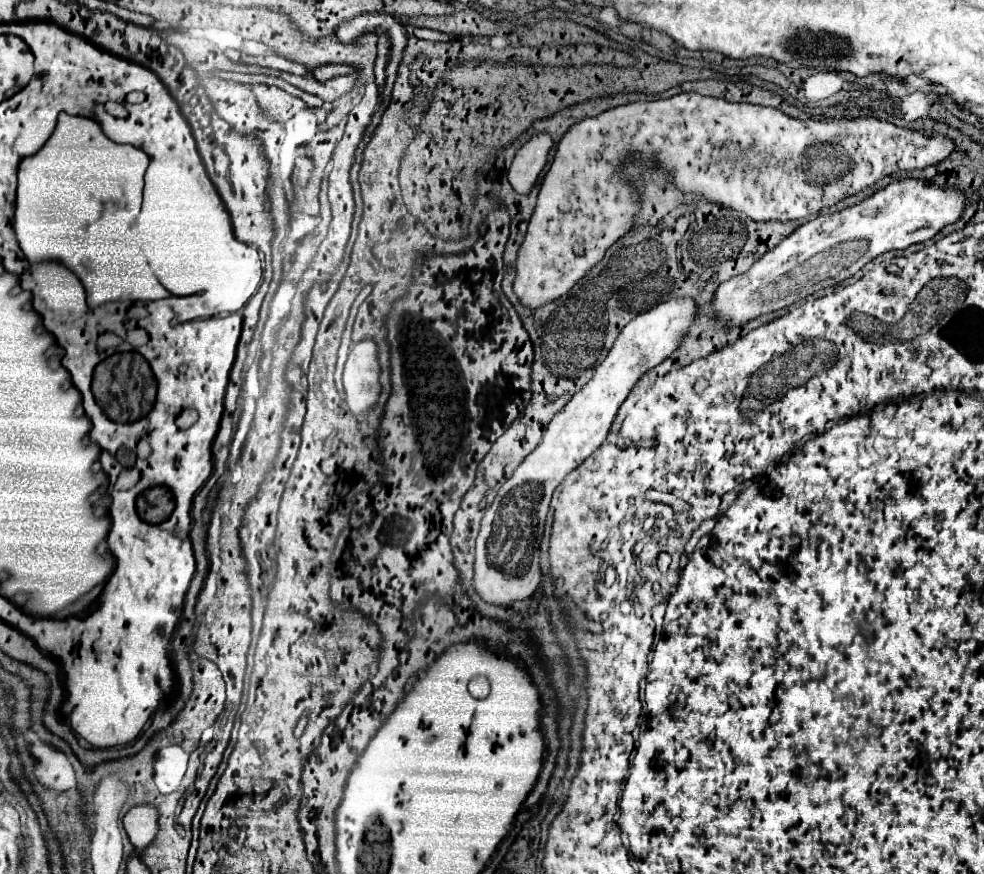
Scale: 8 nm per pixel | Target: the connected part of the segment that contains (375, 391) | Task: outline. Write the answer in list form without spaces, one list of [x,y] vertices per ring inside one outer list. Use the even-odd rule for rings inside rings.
[[[362,340],[350,348],[344,368],[346,402],[354,414],[370,410],[380,396],[380,368],[374,340]]]

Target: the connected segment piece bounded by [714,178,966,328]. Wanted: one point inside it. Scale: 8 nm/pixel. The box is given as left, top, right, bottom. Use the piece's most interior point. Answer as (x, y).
(832, 247)

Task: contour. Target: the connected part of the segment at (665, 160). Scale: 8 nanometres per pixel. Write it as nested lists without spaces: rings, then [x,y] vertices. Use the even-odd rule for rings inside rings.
[[[678,94],[668,100],[618,106],[578,122],[560,140],[554,162],[542,180],[528,232],[518,250],[514,292],[522,304],[530,308],[544,306],[554,298],[568,294],[568,290],[584,274],[588,274],[596,262],[602,260],[604,252],[622,234],[630,232],[634,214],[640,208],[640,198],[630,184],[620,180],[620,162],[628,154],[642,154],[642,158],[654,158],[662,162],[682,192],[704,196],[710,202],[742,212],[756,222],[786,222],[818,214],[820,210],[834,206],[838,200],[858,194],[860,190],[894,172],[938,164],[946,160],[954,148],[956,144],[942,134],[926,136],[922,130],[900,128],[872,116],[828,122],[798,120],[776,108],[730,104],[726,100],[700,94]]]

